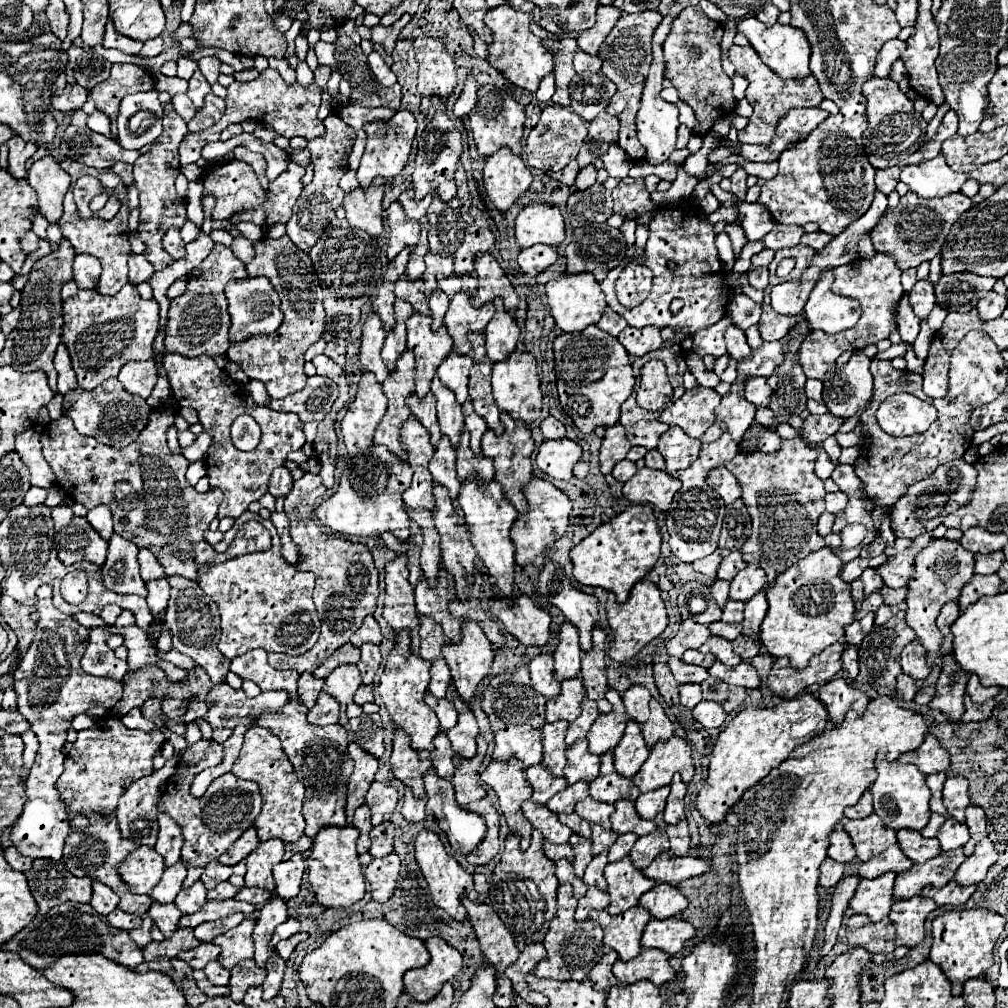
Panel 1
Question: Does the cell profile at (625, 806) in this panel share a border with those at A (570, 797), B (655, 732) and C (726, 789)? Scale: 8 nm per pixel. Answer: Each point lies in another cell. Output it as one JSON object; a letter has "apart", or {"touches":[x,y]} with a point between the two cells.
{"A":"apart","B":"apart","C":"apart"}

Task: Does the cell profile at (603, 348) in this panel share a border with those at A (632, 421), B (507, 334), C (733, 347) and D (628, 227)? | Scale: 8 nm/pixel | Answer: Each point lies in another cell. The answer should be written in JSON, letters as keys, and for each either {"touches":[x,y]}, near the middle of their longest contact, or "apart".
{"A":{"touches":[620,409]},"B":"apart","C":"apart","D":"apart"}

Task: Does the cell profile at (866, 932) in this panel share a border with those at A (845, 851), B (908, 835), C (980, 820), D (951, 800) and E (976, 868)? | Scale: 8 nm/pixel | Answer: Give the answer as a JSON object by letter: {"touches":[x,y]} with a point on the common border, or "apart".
{"A":"apart","B":"apart","C":"apart","D":"apart","E":"apart"}

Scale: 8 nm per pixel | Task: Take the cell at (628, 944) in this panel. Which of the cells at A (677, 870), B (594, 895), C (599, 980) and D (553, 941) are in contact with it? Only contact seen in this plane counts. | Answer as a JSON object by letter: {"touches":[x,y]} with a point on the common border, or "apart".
{"A":"apart","B":{"touches":[596,909]},"C":{"touches":[614,950]},"D":{"touches":[602,931]}}

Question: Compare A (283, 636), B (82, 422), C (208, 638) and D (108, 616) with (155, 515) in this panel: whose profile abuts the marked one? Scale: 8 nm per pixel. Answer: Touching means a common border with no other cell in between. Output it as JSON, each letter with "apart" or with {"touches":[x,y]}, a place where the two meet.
{"A":{"touches":[202,565]},"B":{"touches":[104,443]},"C":{"touches":[182,576]},"D":"apart"}

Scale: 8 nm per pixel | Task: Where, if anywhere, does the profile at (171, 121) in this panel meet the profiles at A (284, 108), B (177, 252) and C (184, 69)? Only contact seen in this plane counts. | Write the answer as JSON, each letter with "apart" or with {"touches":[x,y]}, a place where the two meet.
{"A":{"touches":[179,146]},"B":{"touches":[162,245]},"C":"apart"}

